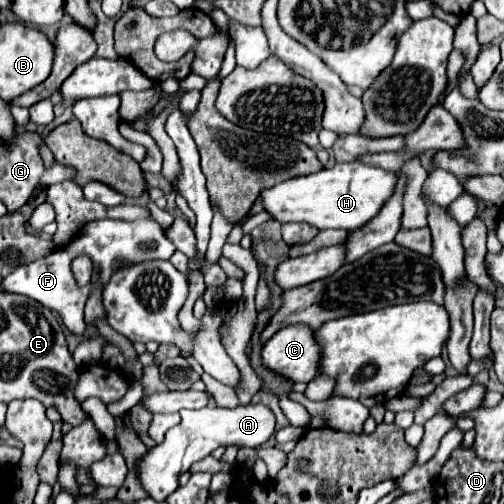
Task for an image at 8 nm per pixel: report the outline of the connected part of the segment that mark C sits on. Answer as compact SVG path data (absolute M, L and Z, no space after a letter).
M289 325L277 331L263 347L263 363L293 383L309 383L317 377L319 355L321 347L313 339L313 329L305 325Z

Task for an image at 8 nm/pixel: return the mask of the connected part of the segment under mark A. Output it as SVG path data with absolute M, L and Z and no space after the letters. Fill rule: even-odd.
M261 403L237 405L233 409L225 407L205 407L199 411L185 409L181 411L181 415L183 415L181 423L165 435L165 441L149 449L149 453L137 463L137 477L143 483L145 491L155 501L165 501L177 489L179 475L185 473L193 463L211 455L213 449L229 445L257 449L259 445L265 445L273 437L277 423L273 411Z

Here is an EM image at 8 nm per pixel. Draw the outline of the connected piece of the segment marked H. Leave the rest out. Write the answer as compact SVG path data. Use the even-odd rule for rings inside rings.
M359 161L337 163L331 169L321 169L313 175L287 179L271 189L265 189L261 197L265 211L271 213L279 223L305 221L317 229L355 231L369 223L369 219L373 219L391 199L397 179L397 173L389 173L381 167L365 165Z

